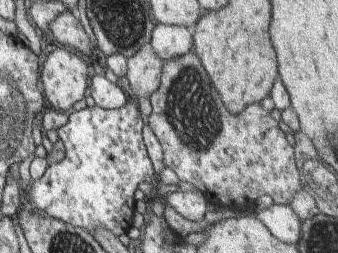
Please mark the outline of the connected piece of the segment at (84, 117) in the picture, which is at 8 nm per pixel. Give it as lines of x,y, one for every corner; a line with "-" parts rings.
134,98
116,110
106,110
97,106
86,107
81,111
72,110
68,122
58,129
60,140
65,145
65,159
50,164
40,179
30,182
25,194
20,191
20,194
26,197
27,206
50,218
84,229
88,234
94,234
101,228
110,231
116,237
128,233
132,227
135,212
134,194
138,185
146,180
154,184
158,182
142,137
144,121
145,118
140,114

